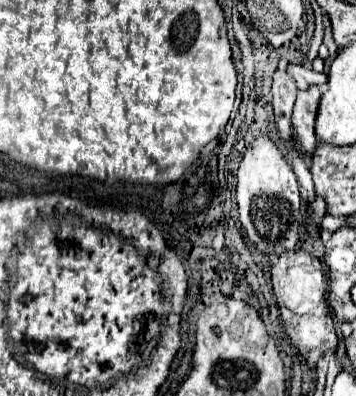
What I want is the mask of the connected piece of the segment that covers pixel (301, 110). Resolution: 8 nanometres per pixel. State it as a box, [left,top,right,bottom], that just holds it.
[293,86,321,154]

